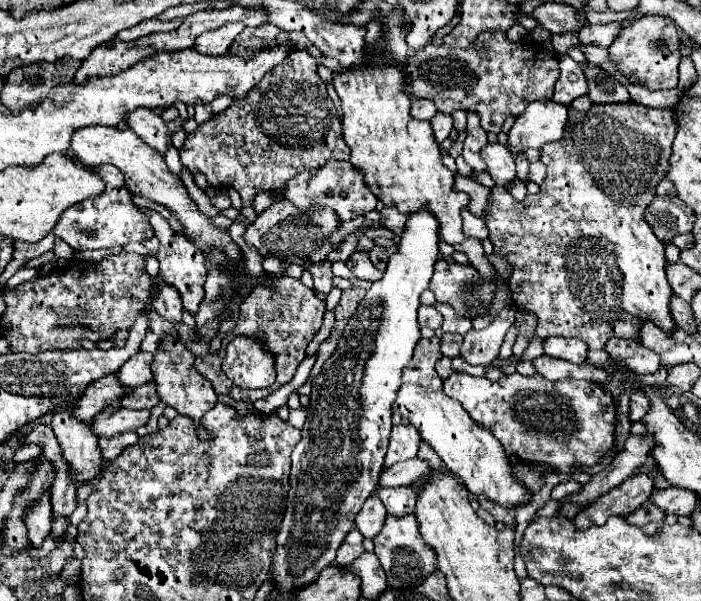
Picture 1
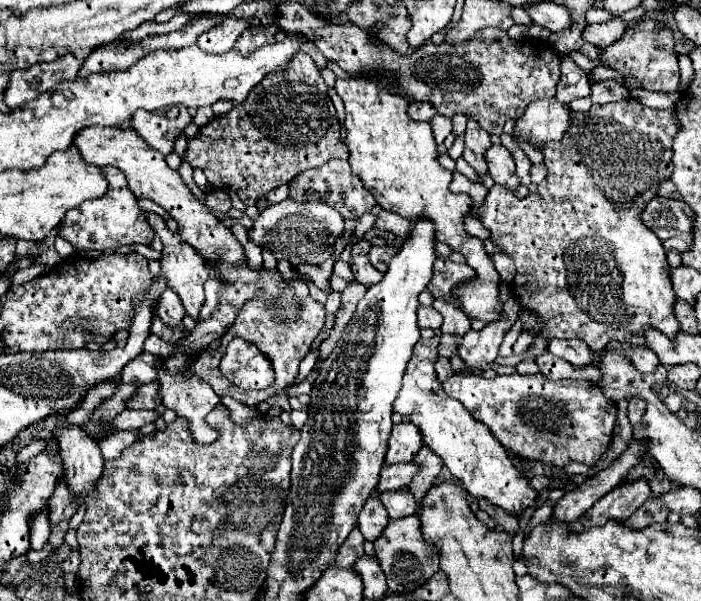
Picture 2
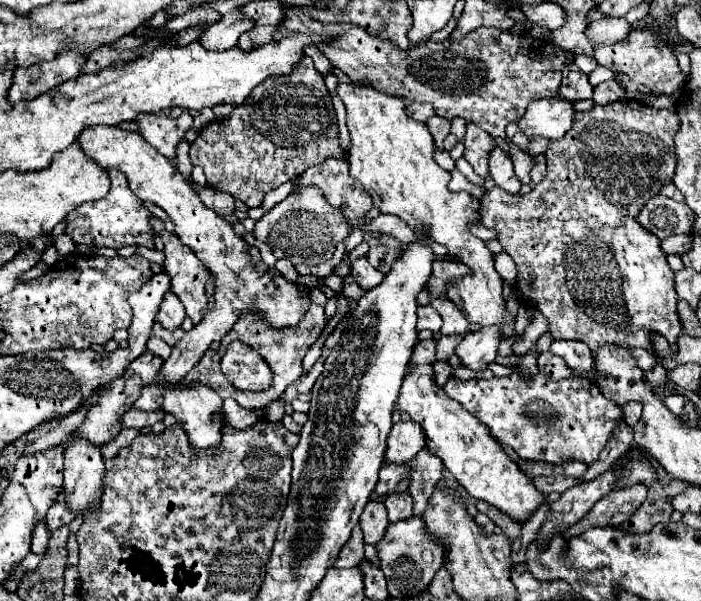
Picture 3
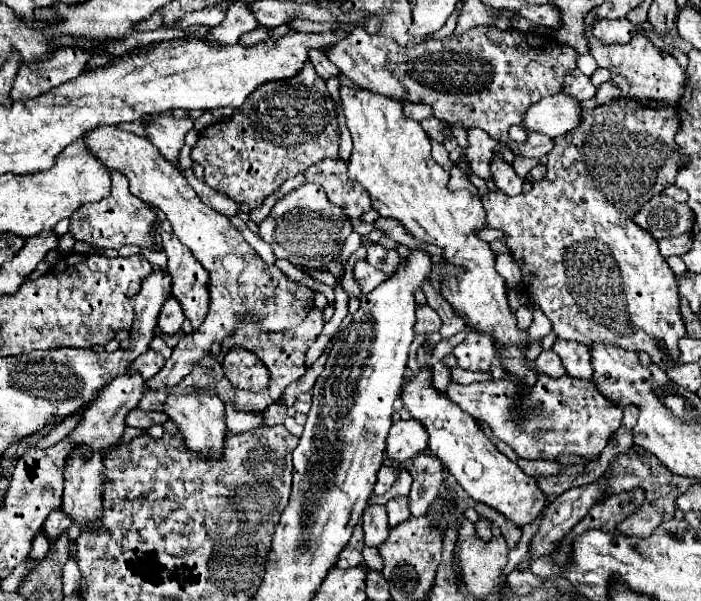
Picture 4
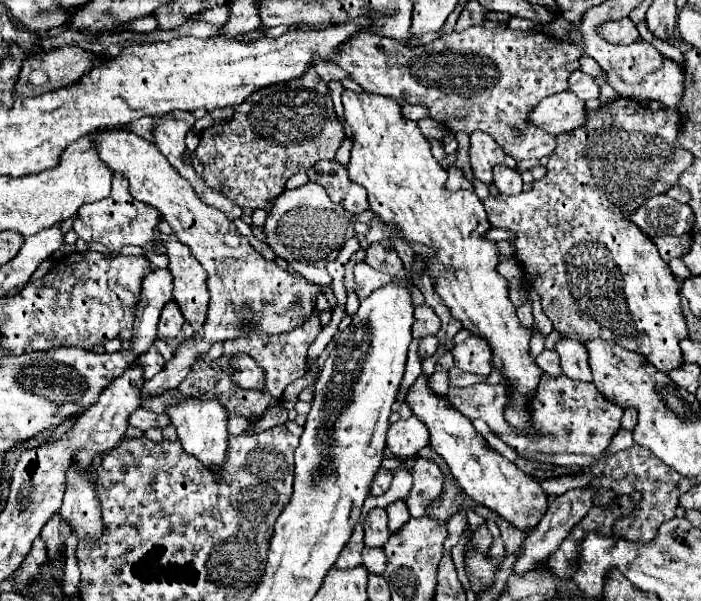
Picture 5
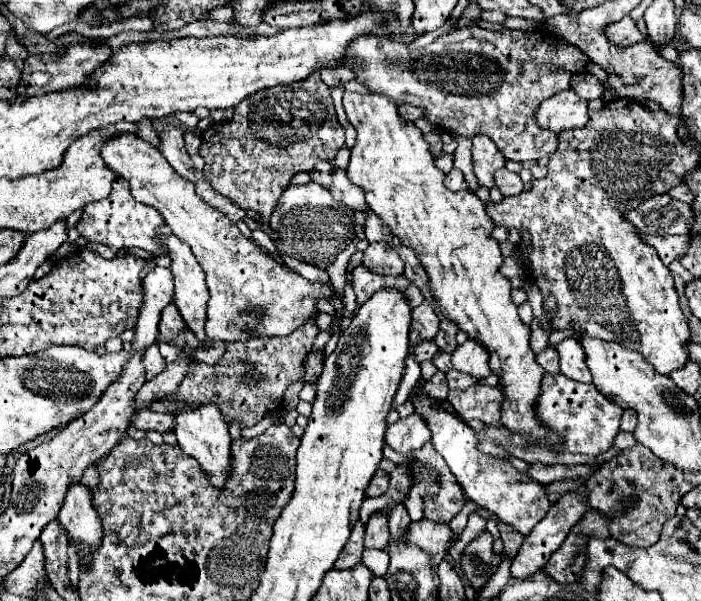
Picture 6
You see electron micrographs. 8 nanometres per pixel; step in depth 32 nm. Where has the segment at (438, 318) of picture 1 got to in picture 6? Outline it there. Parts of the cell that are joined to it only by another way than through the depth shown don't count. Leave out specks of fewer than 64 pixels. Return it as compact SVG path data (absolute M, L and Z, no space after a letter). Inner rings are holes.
M428 302L412 310L412 332L410 332L412 342L434 338L438 330L440 330L440 320Z

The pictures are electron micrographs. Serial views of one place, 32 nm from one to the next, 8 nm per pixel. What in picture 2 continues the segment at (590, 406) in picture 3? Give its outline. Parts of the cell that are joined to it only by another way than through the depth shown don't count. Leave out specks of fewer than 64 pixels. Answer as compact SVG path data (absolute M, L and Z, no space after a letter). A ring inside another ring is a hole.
M452 374L444 384L444 392L454 400L460 400L462 406L474 416L474 420L486 424L496 440L518 458L528 462L544 462L564 470L570 462L580 462L592 468L600 456L608 450L612 434L616 428L616 404L604 396L604 392L588 380L560 380L552 382L542 374L534 376L498 376L496 380L486 380L482 376L462 376Z

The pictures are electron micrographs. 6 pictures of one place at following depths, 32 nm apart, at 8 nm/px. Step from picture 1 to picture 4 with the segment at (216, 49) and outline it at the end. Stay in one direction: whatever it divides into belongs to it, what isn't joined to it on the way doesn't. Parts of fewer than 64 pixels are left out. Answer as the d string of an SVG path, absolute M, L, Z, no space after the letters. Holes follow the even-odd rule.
M234 2L230 6L230 10L226 12L224 22L218 24L218 26L208 28L208 34L206 34L204 40L210 42L210 44L232 46L232 44L238 42L238 38L244 32L250 32L256 26L258 26L256 24L256 18L248 12L248 4L246 2Z

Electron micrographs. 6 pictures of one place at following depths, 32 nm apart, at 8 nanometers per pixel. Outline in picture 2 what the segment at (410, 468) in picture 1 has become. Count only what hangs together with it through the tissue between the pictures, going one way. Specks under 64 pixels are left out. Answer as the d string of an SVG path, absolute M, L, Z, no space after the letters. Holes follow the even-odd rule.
M398 462L392 466L384 466L384 472L380 472L380 482L378 482L378 492L380 490L396 490L404 488L412 482L412 478L422 470L420 464L416 462Z

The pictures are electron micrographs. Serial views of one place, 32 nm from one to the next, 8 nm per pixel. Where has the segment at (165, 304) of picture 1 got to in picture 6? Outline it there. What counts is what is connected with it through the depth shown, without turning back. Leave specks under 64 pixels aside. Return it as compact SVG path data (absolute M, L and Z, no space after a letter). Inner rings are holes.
M168 304L162 312L162 318L160 318L160 326L158 326L158 334L160 334L160 340L164 342L172 342L178 332L184 328L184 320L178 312L178 308L174 304Z

